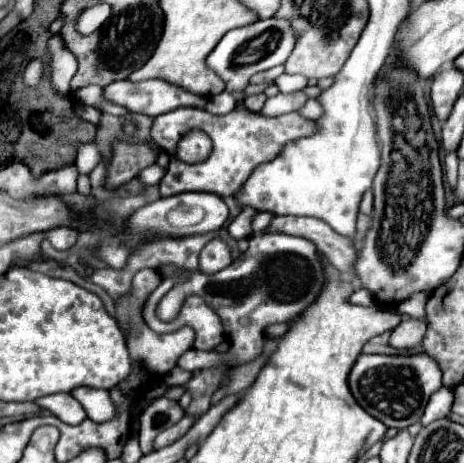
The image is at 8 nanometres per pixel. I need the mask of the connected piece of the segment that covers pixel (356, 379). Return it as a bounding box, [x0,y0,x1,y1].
[349,352,441,428]

